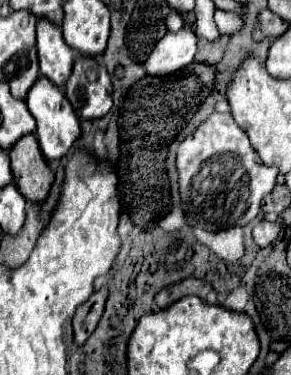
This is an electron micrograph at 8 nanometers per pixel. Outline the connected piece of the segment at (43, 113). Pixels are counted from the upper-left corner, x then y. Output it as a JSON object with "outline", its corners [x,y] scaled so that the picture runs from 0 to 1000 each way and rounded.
{"outline":[[[141,203],[93,251],[93,288],[113,304],[113,315],[127,320],[120,363],[134,373],[134,395],[141,395],[141,411],[155,416],[155,427],[175,432],[175,427],[210,427],[216,416],[230,416],[230,405],[244,395],[258,395],[265,373],[278,368],[278,341],[271,341],[271,315],[258,309],[223,251]]]}

